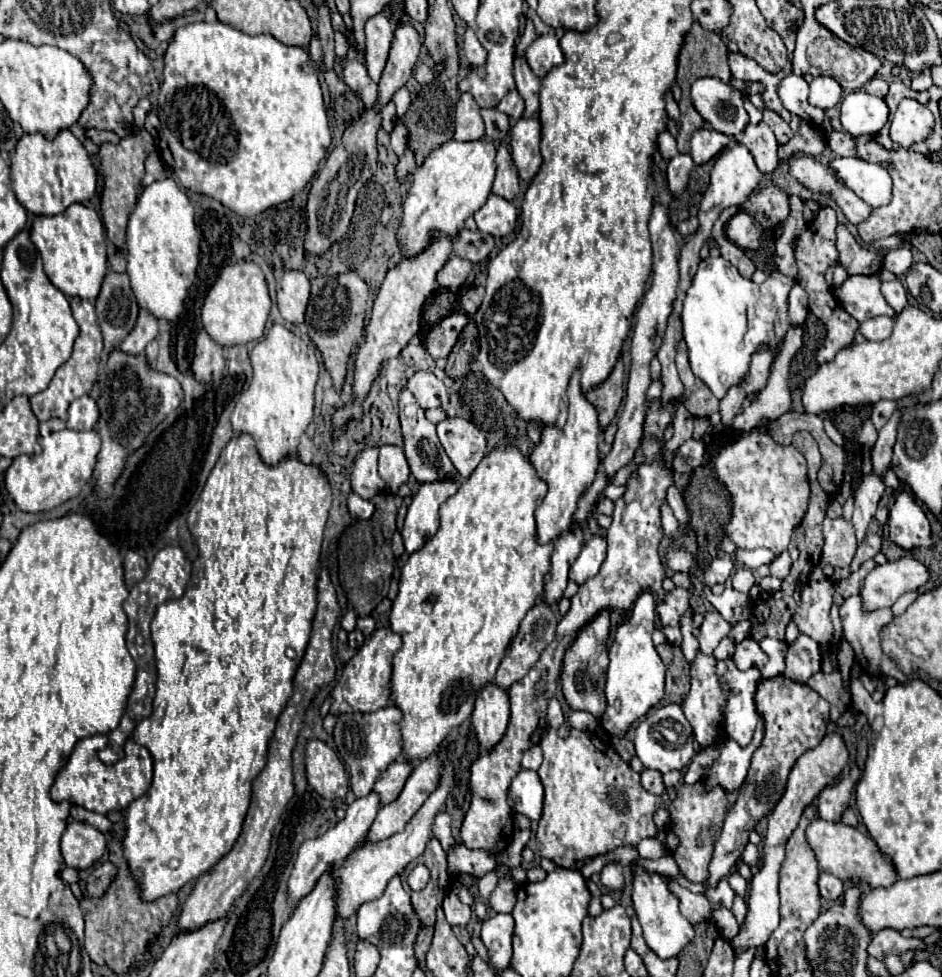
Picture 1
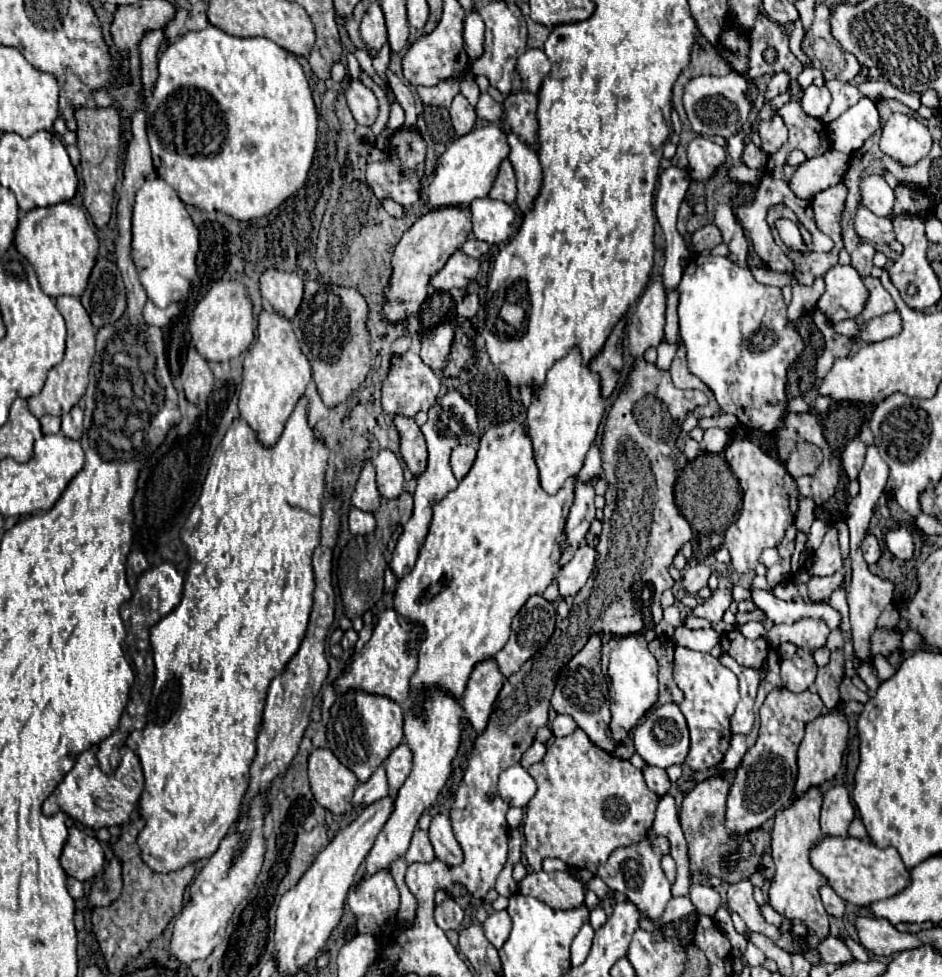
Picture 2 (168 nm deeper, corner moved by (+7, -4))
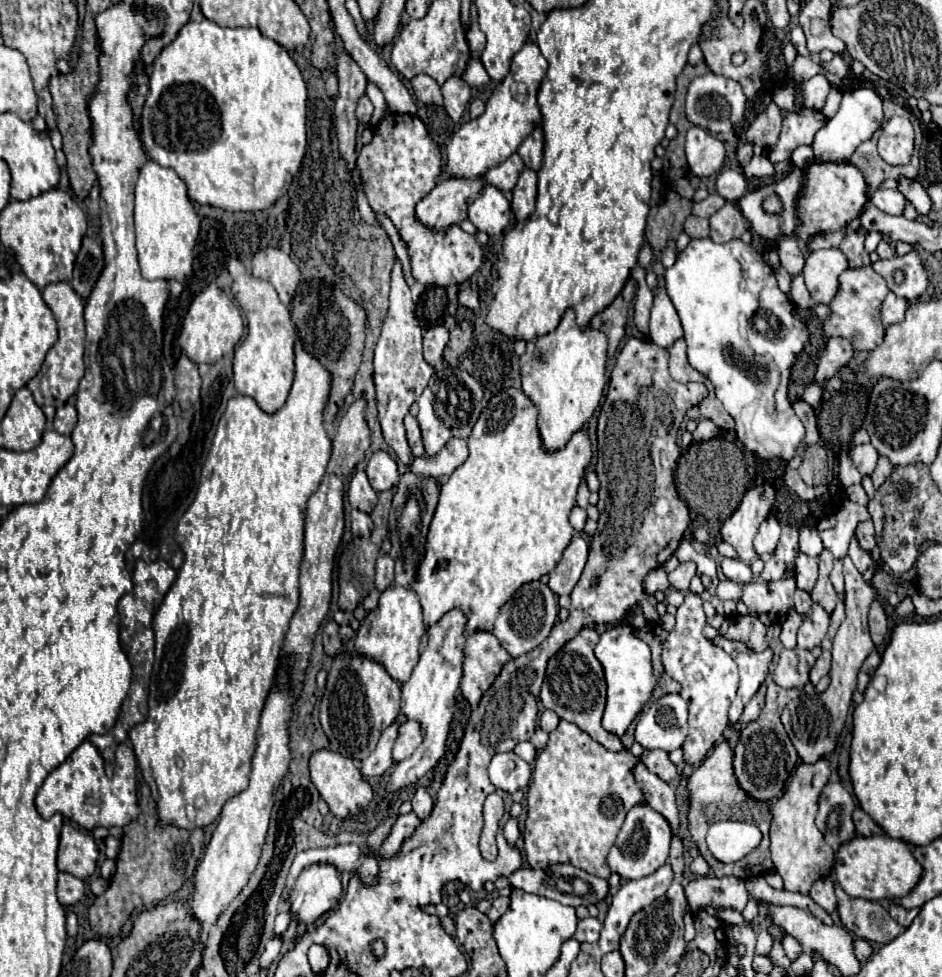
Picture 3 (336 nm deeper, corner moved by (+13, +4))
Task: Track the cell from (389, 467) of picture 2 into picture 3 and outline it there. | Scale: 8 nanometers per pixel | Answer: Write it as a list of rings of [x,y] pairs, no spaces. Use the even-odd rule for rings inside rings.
[[[376,450],[370,456],[370,462],[366,466],[366,474],[368,474],[368,480],[372,482],[372,488],[376,492],[390,490],[400,480],[396,460],[388,452],[384,452],[384,450]]]

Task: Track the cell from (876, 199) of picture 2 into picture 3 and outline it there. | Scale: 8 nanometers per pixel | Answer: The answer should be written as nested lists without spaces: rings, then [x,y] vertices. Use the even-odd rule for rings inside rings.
[[[878,188],[872,196],[872,204],[886,212],[886,214],[902,214],[904,210],[904,204],[906,204],[906,198],[898,192],[898,190],[884,190],[884,188]]]

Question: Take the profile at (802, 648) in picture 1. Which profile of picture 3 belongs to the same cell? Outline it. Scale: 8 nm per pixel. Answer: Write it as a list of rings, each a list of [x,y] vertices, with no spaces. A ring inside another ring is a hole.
[[[798,647],[784,649],[780,652],[780,660],[772,678],[782,688],[802,688],[809,682],[809,672],[815,662],[816,658],[808,650]]]

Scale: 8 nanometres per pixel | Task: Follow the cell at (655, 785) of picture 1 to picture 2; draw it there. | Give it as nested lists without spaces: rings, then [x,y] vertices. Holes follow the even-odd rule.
[[[646,766],[644,768],[644,778],[646,778],[646,784],[650,786],[650,790],[654,790],[658,796],[666,794],[668,788],[672,786],[668,774],[664,768],[656,768],[656,766]]]

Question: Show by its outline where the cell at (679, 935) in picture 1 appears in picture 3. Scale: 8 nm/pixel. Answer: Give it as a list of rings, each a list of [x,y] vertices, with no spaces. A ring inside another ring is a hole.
[[[638,804],[628,812],[620,834],[606,856],[606,862],[612,874],[618,874],[622,880],[640,880],[644,876],[654,874],[668,860],[670,838],[672,832],[668,822],[658,812],[654,812],[648,804]]]

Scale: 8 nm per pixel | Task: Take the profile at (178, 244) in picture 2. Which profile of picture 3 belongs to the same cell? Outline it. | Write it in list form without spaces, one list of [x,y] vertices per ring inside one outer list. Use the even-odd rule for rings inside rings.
[[[148,160],[134,186],[134,222],[138,262],[146,280],[178,280],[183,283],[192,274],[194,244],[200,220],[186,196],[186,184],[174,170]]]

